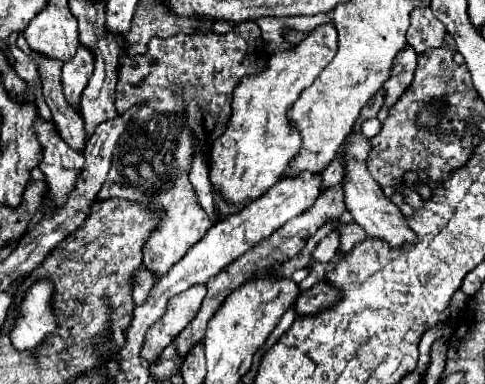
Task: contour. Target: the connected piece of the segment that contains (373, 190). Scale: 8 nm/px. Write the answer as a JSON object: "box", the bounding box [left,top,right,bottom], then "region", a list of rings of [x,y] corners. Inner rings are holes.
{"box":[344,132,416,248],"region":[[[358,132],[354,136],[348,136],[348,140],[350,140],[350,144],[346,148],[344,190],[346,190],[346,208],[354,216],[354,222],[360,224],[370,238],[382,240],[382,242],[386,242],[392,248],[400,248],[404,244],[412,244],[416,240],[416,232],[408,226],[408,220],[400,212],[400,208],[390,198],[386,198],[382,194],[382,188],[370,178],[370,174],[366,170],[364,160],[366,160],[366,154],[370,150],[368,138],[362,132]]]}

